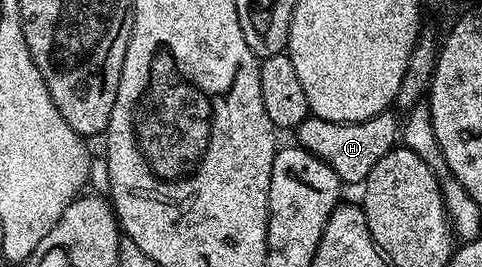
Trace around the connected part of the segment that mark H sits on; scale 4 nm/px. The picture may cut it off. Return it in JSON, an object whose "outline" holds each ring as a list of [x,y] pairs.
{"outline":[[[387,110],[368,118],[364,122],[341,124],[328,122],[319,116],[309,115],[304,122],[300,122],[296,129],[297,147],[316,154],[324,163],[333,166],[334,172],[344,184],[365,183],[368,174],[399,143],[400,120],[393,116],[393,111]]]}

